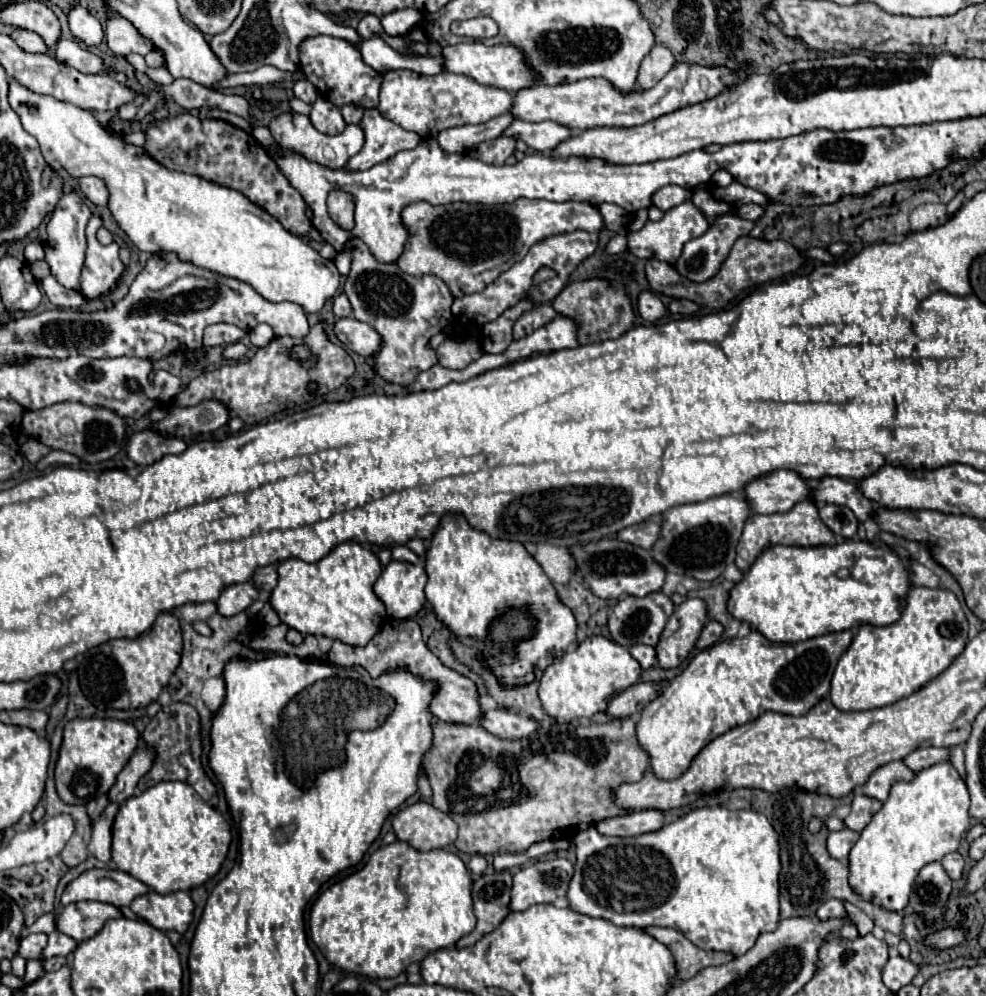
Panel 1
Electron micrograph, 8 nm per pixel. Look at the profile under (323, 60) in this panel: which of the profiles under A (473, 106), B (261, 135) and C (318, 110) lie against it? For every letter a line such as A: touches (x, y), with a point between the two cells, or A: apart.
A: touches (378, 91)
B: apart
C: touches (330, 101)

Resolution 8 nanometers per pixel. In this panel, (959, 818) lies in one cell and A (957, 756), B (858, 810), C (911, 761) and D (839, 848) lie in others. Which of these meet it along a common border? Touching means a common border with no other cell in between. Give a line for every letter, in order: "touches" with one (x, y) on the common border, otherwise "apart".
A: touches (957, 771)
B: touches (871, 818)
C: touches (932, 765)
D: touches (852, 847)

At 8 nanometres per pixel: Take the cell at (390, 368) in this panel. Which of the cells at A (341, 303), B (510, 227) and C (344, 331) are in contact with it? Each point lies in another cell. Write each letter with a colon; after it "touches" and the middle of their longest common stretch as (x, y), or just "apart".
A: touches (349, 302)
B: touches (426, 275)
C: touches (374, 328)

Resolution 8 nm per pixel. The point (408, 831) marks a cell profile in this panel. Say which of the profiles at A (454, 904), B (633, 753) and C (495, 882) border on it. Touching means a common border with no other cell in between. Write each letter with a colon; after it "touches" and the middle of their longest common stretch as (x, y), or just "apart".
A: touches (418, 849)
B: touches (449, 817)
C: apart

